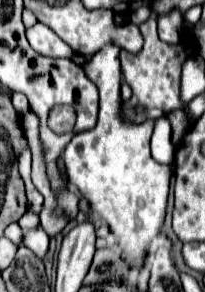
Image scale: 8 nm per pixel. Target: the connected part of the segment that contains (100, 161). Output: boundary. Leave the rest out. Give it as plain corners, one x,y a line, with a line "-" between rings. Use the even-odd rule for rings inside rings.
103,47
89,63
85,63
87,77
99,89
99,119
95,129
77,133
63,151
63,165
71,187
89,203
91,213
97,213
115,235
123,261
131,269
139,269
149,253
151,241
161,233
165,219
165,205
169,193
171,169
159,165
149,151
149,139
153,133
153,119
131,125
117,117
117,87
121,87
119,47

